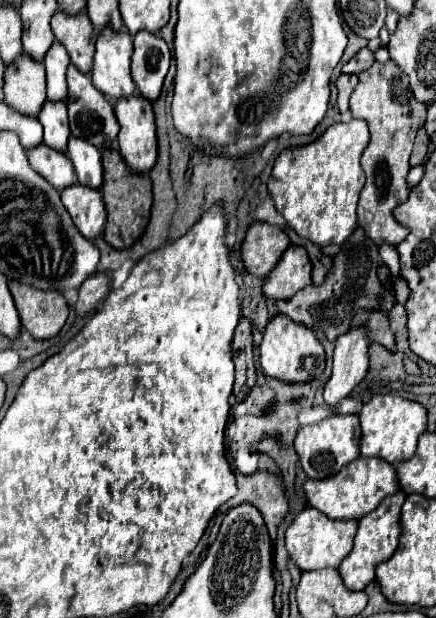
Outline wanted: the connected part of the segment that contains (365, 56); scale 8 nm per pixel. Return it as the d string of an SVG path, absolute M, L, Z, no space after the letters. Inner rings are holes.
M362 48L348 64L342 66L342 72L344 74L358 74L358 72L370 68L370 64L374 64L374 54L368 48Z

